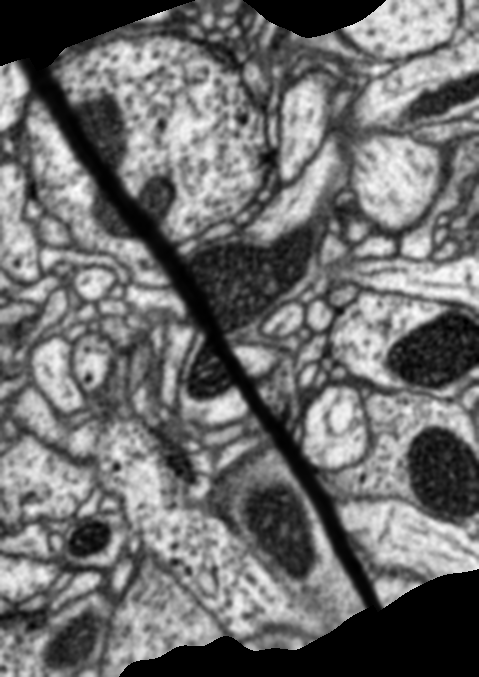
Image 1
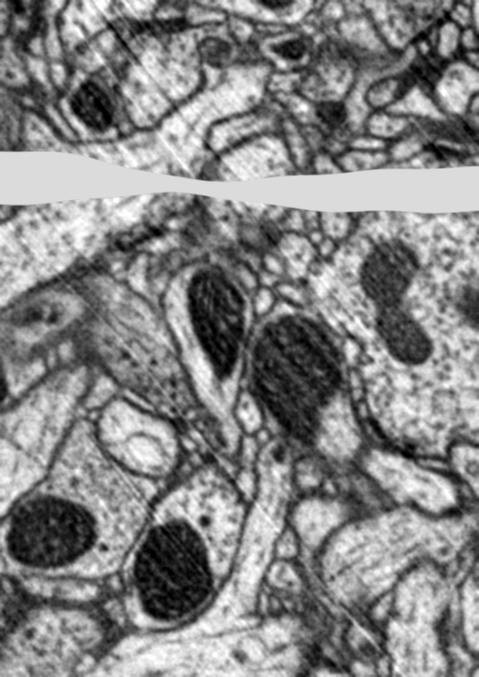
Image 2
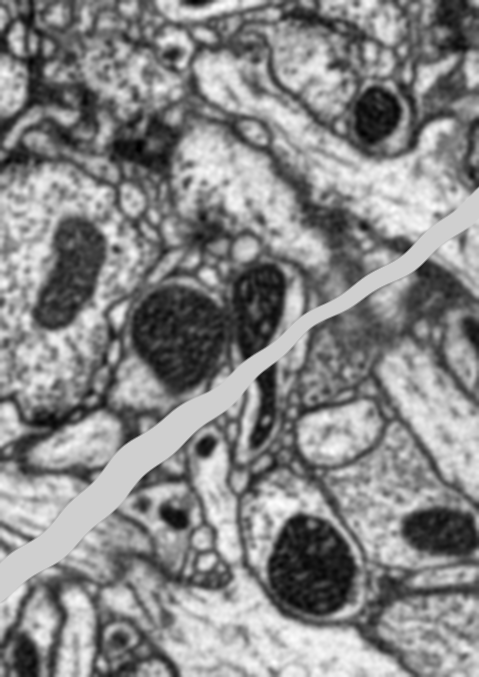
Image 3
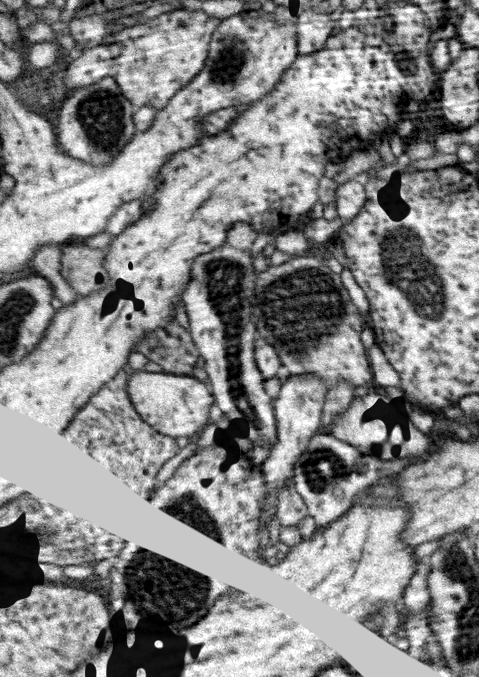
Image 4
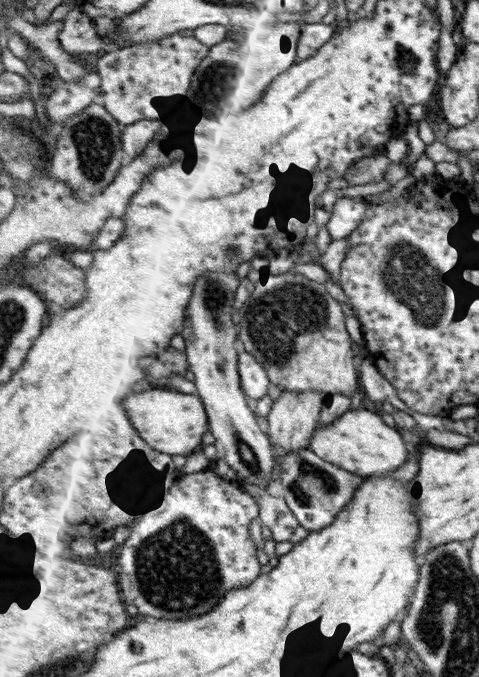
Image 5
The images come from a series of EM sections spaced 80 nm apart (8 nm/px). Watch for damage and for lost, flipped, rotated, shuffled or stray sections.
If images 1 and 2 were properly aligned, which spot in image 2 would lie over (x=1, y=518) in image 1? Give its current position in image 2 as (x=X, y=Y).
(x=140, y=36)

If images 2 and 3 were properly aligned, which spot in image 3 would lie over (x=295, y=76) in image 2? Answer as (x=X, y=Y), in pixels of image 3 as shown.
(x=175, y=79)

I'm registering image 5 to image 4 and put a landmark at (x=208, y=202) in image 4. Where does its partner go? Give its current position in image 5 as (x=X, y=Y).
(x=199, y=213)

